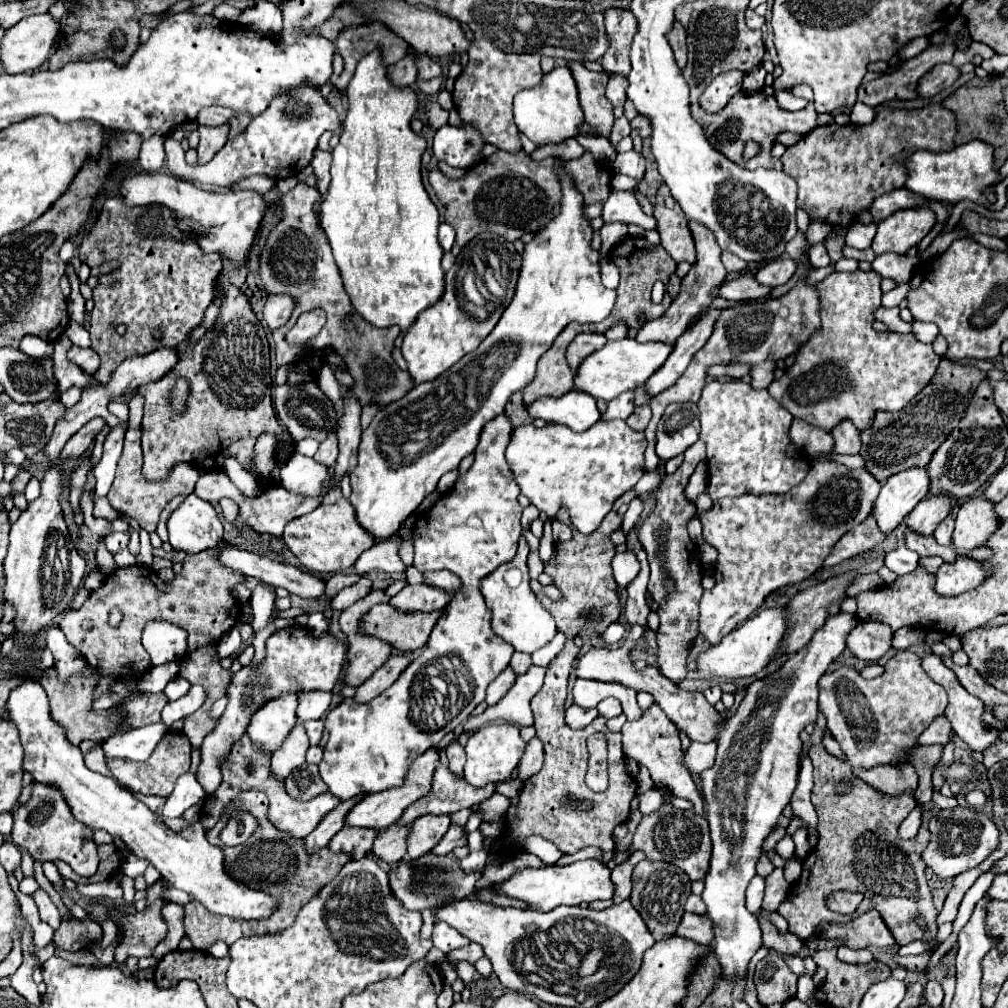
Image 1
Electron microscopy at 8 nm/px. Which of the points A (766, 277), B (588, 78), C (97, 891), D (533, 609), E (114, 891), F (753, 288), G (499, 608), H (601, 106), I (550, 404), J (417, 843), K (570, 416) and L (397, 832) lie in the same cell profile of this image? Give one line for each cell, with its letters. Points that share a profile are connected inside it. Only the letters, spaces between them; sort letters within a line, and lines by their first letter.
A
B H
C E
D G
F
I K
J
L

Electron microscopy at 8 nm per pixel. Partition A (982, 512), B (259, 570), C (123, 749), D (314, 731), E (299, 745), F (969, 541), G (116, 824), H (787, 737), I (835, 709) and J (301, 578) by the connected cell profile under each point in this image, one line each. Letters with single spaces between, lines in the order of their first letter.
A F
B J
C
D
E
G
H
I

